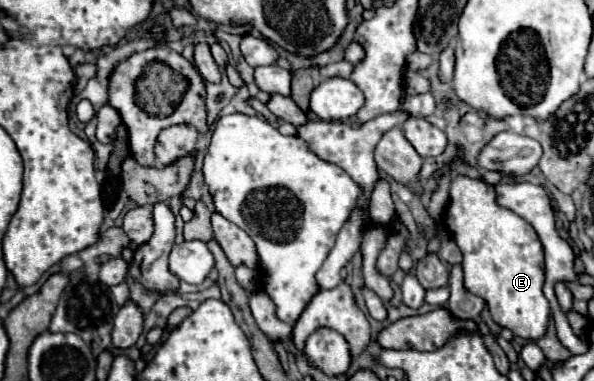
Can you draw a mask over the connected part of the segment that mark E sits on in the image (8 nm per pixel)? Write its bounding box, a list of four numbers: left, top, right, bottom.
[445,175,549,339]

